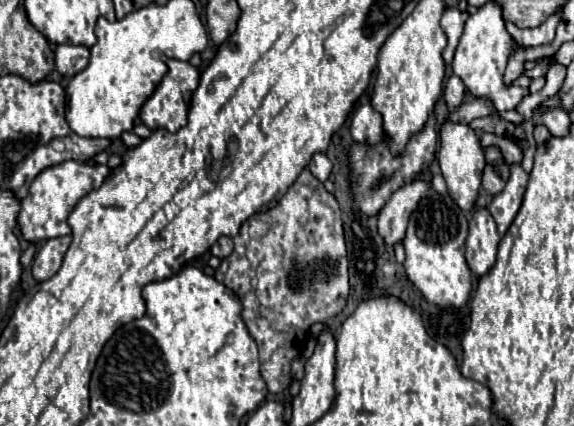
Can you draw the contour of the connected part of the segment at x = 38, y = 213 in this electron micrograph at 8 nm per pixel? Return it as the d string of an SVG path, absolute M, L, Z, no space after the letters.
M65 160L61 164L45 168L37 178L33 180L27 198L21 202L21 210L17 216L21 234L29 242L39 242L39 240L49 240L57 236L67 236L71 234L71 228L67 224L69 214L77 206L77 202L87 196L91 190L99 188L109 174L109 168L105 164L97 164L93 160Z

